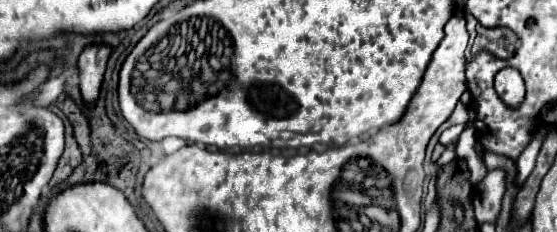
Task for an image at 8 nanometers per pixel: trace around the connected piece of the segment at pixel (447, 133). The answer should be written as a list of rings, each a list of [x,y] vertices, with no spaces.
[[[469,122],[465,124],[458,124],[454,125],[448,129],[446,129],[439,138],[439,142],[446,146],[454,139],[458,138],[459,135],[462,133],[462,131],[466,128],[466,126],[469,124]]]

